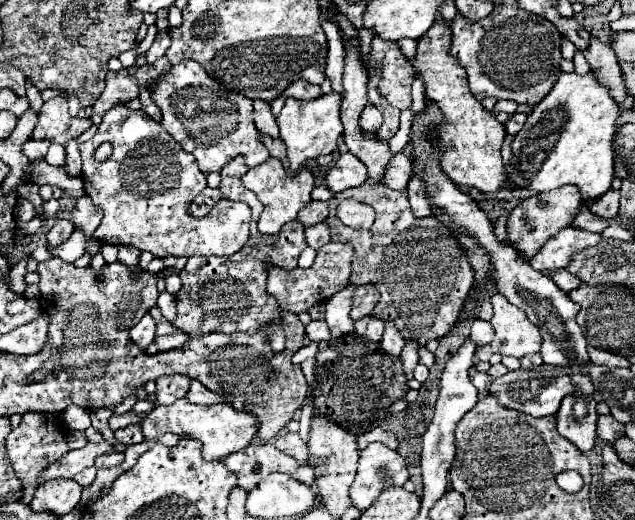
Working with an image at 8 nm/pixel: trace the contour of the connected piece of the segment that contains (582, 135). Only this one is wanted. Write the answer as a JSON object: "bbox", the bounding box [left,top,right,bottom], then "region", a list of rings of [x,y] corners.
{"bbox":[509,72,619,206],"region":[[[561,72],[553,90],[533,108],[525,126],[511,144],[509,180],[515,188],[549,192],[561,186],[577,186],[583,204],[591,206],[613,182],[613,138],[619,104],[609,96],[593,72],[579,76]]]}

